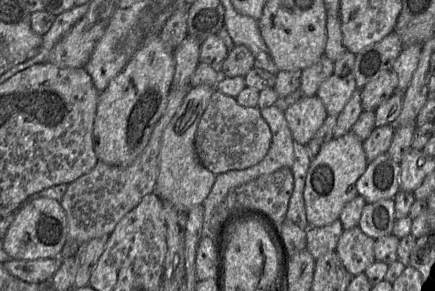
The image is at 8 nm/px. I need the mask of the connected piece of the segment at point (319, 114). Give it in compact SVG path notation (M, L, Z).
M315 95L301 97L284 111L284 115L294 141L306 146L328 113L322 100Z

